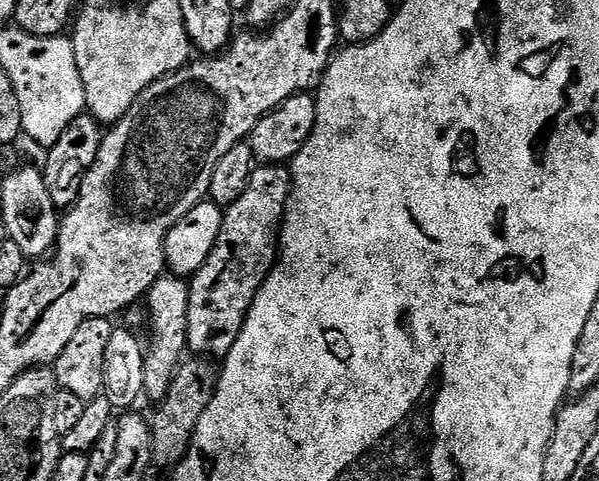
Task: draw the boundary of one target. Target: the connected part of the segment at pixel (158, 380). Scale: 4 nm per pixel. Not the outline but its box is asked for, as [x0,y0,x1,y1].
[144,274,190,398]

